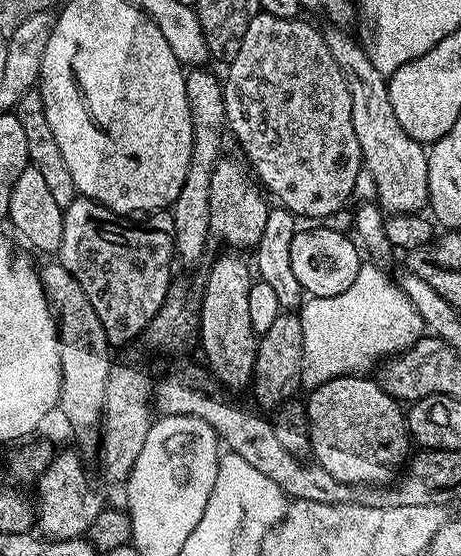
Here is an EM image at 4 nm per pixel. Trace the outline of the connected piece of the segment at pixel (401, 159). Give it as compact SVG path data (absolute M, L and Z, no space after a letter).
M330 27L322 30L325 43L329 47L329 55L341 67L341 75L349 87L349 95L353 103L353 131L357 131L357 143L361 143L365 172L375 184L375 197L378 204L388 214L418 214L423 205L428 204L427 154L428 150L420 142L414 141L397 123L397 114L393 111L393 103L389 103L387 90L388 78L377 67L373 67L371 54L350 37L343 27Z

